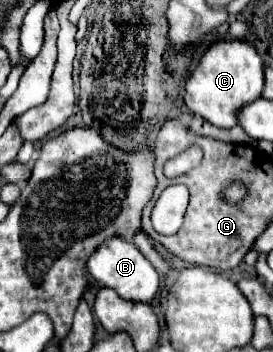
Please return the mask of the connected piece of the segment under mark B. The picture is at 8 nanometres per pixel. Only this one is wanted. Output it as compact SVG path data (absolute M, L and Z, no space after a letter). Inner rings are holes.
M110 236L106 238L88 258L86 268L90 272L90 276L94 276L102 286L114 288L122 298L128 300L136 300L136 302L150 302L158 288L160 288L160 278L158 272L154 270L154 266L150 264L150 260L132 244L132 242L124 242L118 236Z

